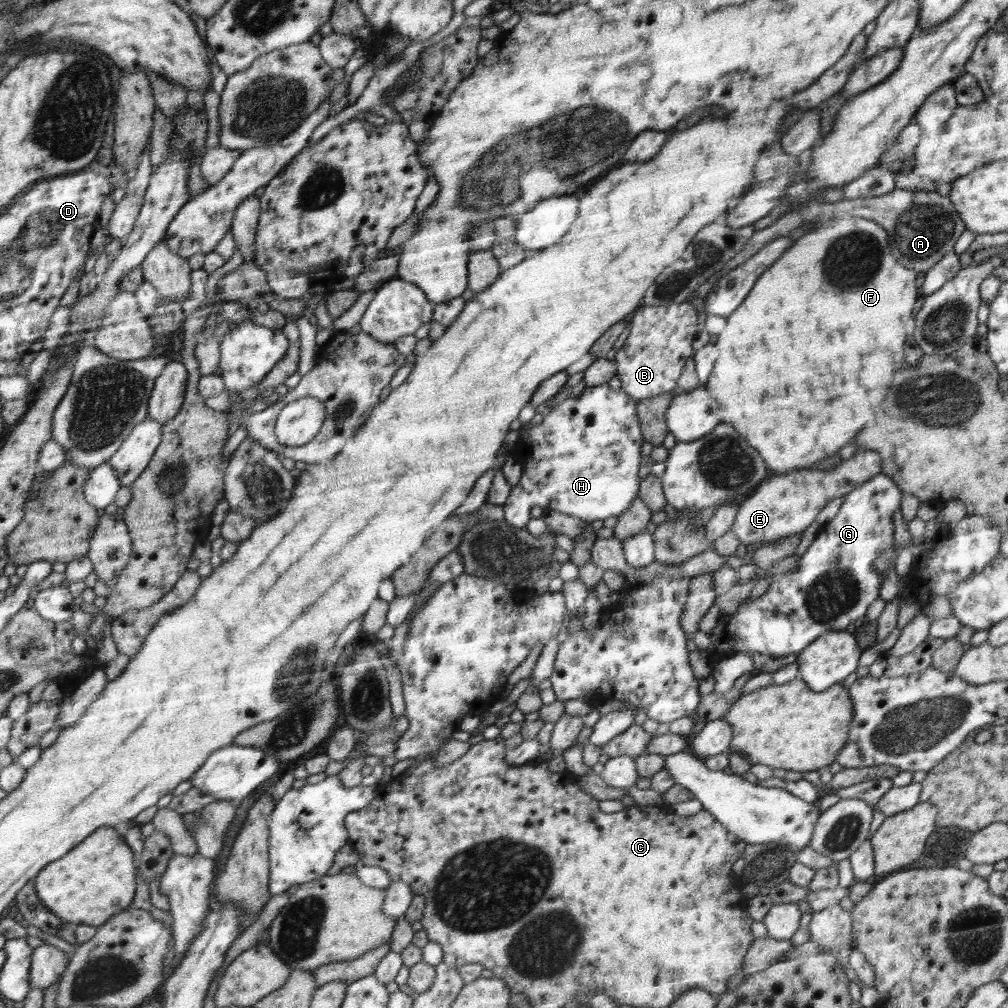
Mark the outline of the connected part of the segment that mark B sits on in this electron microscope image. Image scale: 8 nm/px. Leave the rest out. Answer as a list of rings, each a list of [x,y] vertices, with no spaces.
[[[692,302],[668,304],[668,306],[642,307],[631,315],[630,333],[615,355],[617,377],[621,389],[637,402],[657,397],[677,388],[677,382],[692,356],[692,342],[696,336],[696,310]]]

